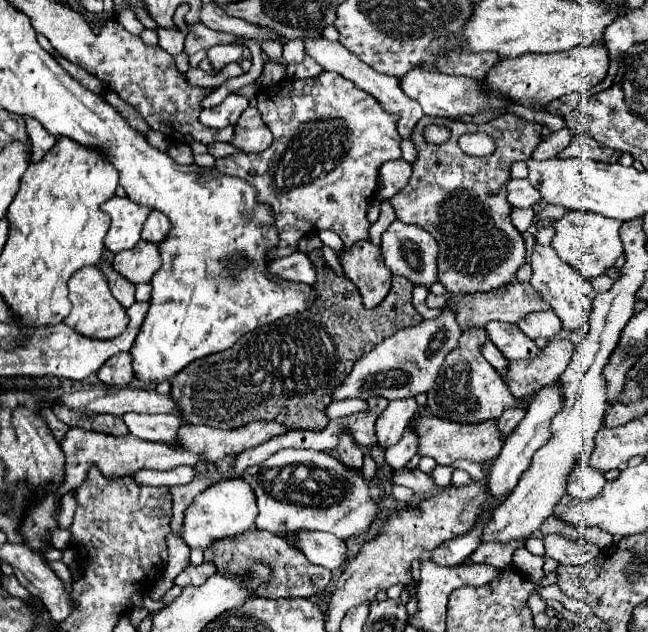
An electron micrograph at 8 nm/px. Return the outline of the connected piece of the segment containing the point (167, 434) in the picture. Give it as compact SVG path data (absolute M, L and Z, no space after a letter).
M125 413L123 421L127 423L131 435L145 439L145 441L155 441L155 443L165 443L175 449L179 447L177 431L181 427L181 419L177 415L139 415L139 413Z

